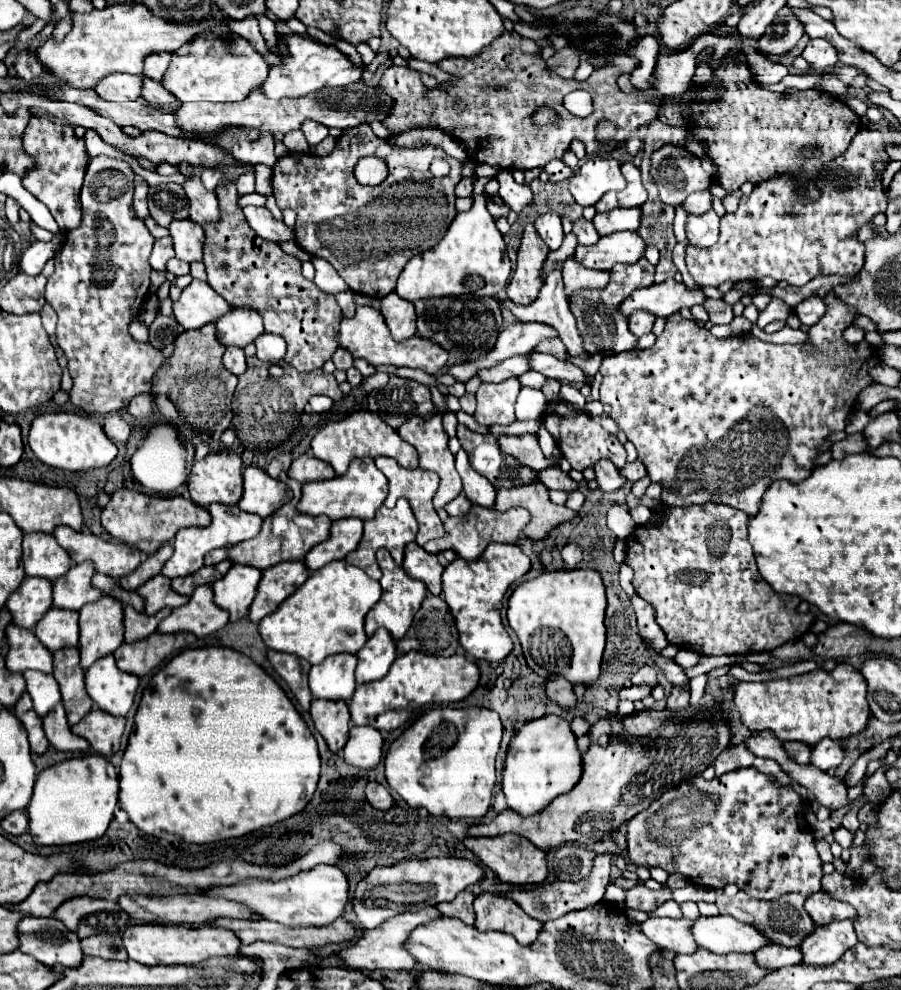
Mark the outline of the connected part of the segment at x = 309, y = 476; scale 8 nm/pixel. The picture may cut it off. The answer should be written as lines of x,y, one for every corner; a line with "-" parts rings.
302,454
300,458
296,458
288,470
288,476
298,480
298,482
314,482
314,480
330,480
334,478
334,468
330,464
324,464
322,460

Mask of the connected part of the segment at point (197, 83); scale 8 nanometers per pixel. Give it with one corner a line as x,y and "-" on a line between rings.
200,36
172,52
172,62
164,74
162,86
166,86
180,102
238,102
264,84
268,70
264,58
244,38
236,38
234,46
226,48
212,36

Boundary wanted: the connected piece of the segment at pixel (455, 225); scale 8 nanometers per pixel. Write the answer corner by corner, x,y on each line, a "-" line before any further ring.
486,192
476,194
474,206
468,212
456,214
446,236
430,250
416,254
404,266
396,294
404,300
426,300
442,296
462,296
474,294
476,298
496,296
506,288
510,278
510,258
506,254
506,244
496,228
494,218
486,210

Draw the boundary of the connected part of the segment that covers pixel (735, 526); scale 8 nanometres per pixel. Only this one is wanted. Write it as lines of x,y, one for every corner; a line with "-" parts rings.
702,504
688,508
668,506
660,520
648,526
636,526
626,538
624,562
634,570
632,584
636,594
650,602
656,610
656,622
666,632
670,644
680,644
686,650
720,656
746,656
754,652
770,652
776,646
804,636
812,622
812,612
800,612
800,598
774,592
774,588
760,576
756,558
748,542
748,514
724,504

